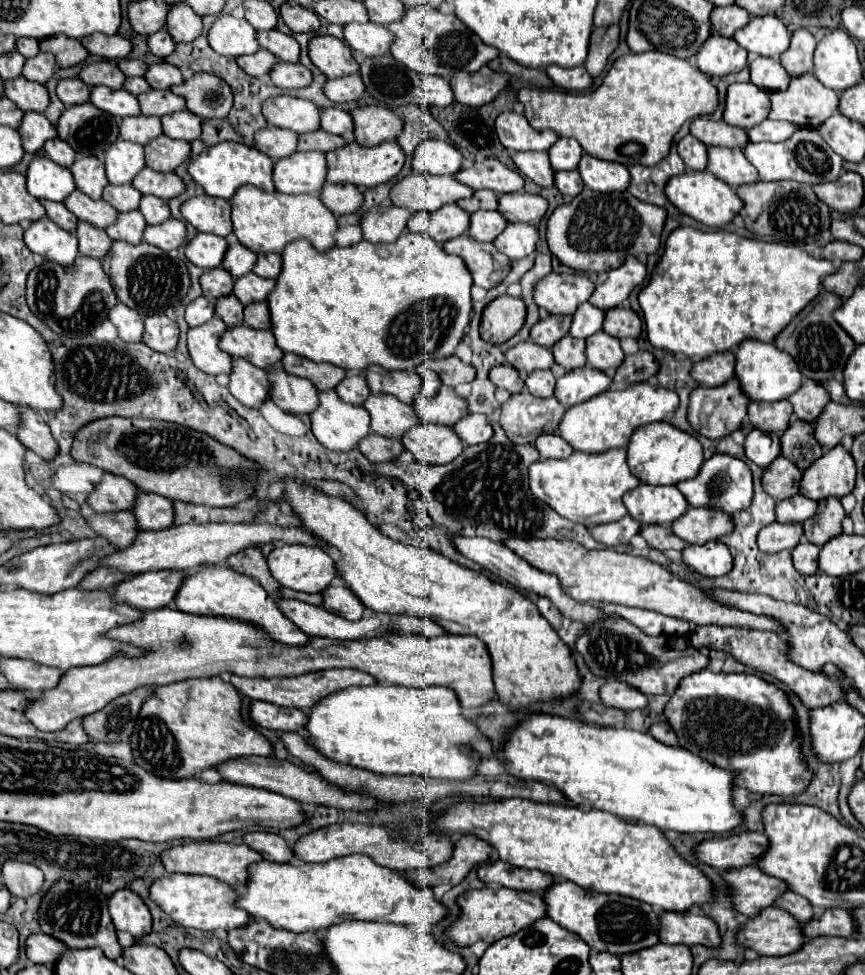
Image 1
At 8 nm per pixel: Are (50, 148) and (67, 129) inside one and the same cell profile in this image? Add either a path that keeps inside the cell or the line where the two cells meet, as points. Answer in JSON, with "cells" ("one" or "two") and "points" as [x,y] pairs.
{"cells":"two","points":[[58,137],[61,138],[61,140],[65,140],[65,142],[69,144],[71,148],[73,148],[73,150],[76,152],[77,157]]}

